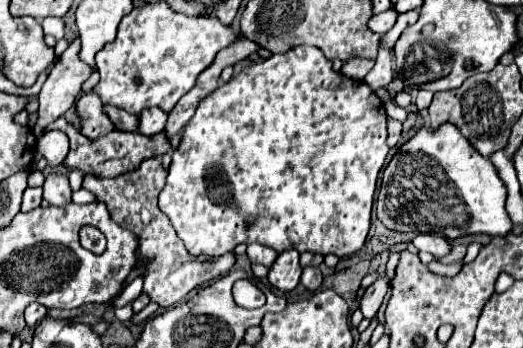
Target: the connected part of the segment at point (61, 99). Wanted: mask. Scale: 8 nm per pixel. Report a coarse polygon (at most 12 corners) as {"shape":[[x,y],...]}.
{"shape":[[79,39],[57,59],[37,95],[35,137],[75,105],[91,67]]}

